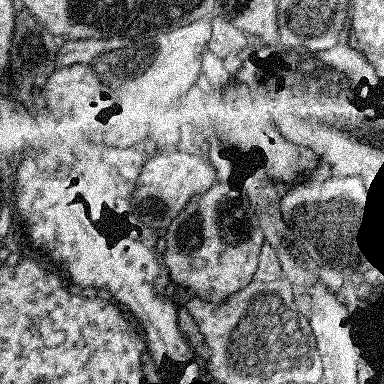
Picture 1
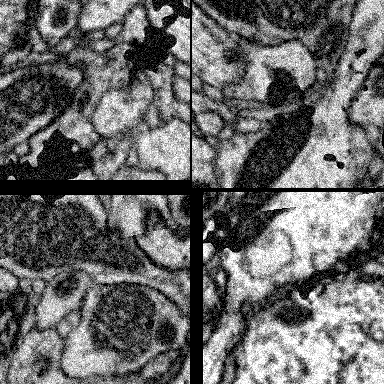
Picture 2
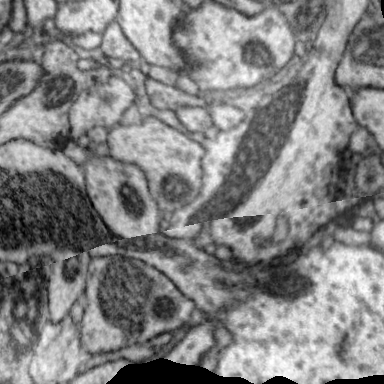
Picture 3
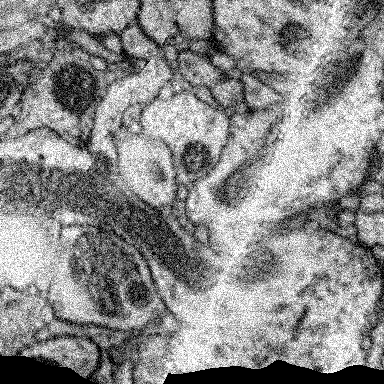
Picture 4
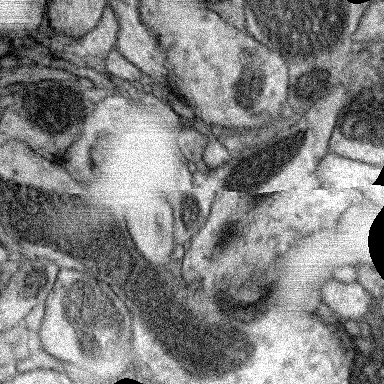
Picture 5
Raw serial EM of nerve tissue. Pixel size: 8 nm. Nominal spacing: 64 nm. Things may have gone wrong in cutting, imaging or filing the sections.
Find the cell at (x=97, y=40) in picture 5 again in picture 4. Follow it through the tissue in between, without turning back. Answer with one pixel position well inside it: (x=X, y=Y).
(x=109, y=18)

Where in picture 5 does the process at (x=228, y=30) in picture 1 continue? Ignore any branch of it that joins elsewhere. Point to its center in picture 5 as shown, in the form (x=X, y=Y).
(x=116, y=65)

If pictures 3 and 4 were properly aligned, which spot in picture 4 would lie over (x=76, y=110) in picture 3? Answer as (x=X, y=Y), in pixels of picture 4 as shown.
(x=98, y=109)

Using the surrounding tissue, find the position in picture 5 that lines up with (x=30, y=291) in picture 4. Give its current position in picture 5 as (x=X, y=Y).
(x=19, y=324)

